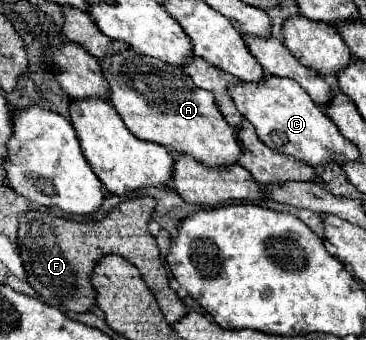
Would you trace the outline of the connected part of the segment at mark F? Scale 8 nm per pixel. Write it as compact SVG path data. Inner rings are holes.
M138 196L128 202L120 202L102 220L76 222L54 216L48 210L26 210L20 216L18 228L18 250L24 262L26 280L38 292L42 302L62 312L88 312L96 304L96 290L90 284L90 274L96 262L104 254L118 254L130 260L140 274L148 274L148 288L158 300L158 306L168 324L178 322L186 316L186 306L168 284L166 268L160 260L160 250L154 236L148 230L150 216L156 200L152 196Z

